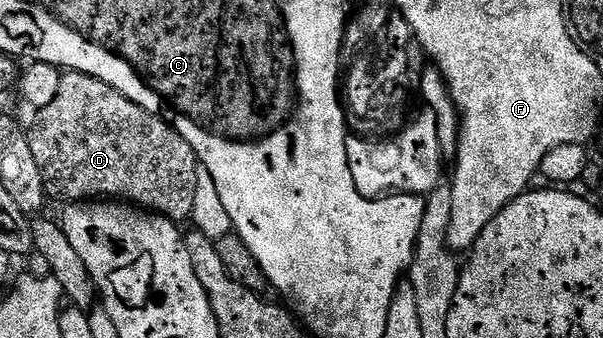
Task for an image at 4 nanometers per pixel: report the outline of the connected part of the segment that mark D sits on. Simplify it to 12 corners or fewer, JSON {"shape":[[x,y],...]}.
{"shape":[[70,70],[28,132],[65,201],[174,221],[199,160],[168,118]]}

